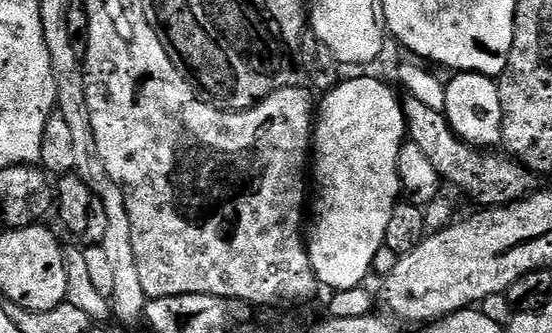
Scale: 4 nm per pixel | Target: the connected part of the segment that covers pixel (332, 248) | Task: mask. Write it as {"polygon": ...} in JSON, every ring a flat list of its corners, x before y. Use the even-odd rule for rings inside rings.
{"polygon":[[347,79,335,84,330,91,322,96,323,104,318,104,317,118,313,123,313,187,319,190,319,216,315,219,315,228,310,228,307,239,307,252,309,261,313,265,313,273,320,284,332,287,332,292,348,291,354,287,362,287,368,281,367,274,372,274,375,259,384,250,385,232,389,226,389,217,393,217,393,209,401,199,399,186,399,170,397,169,397,153,407,139,407,122,403,116,403,105,400,96,395,96,395,91,387,83,379,79]]}

